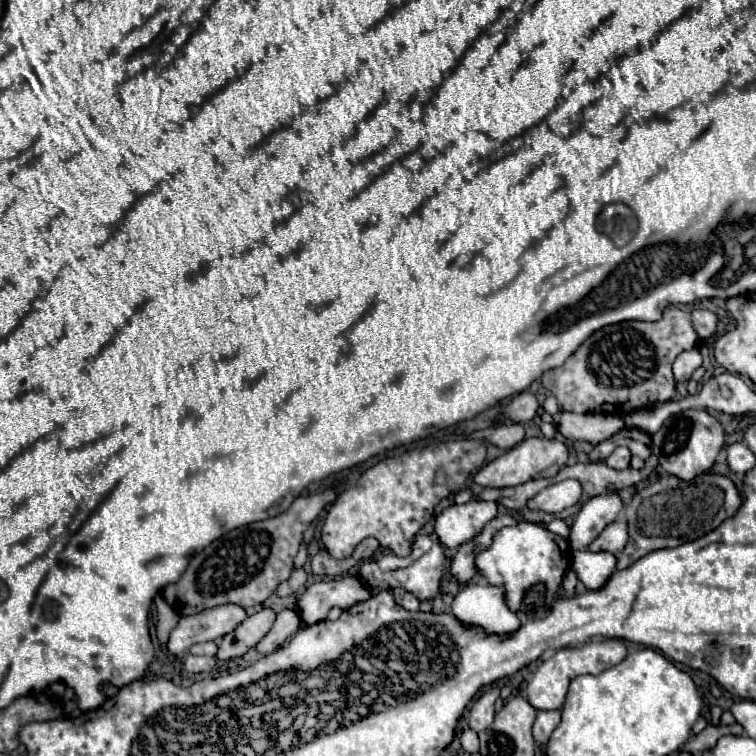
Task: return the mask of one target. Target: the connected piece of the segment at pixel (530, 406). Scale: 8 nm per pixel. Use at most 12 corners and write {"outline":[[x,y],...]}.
{"outline":[[532,392],[514,396],[502,416],[524,424],[536,416],[538,400]]}

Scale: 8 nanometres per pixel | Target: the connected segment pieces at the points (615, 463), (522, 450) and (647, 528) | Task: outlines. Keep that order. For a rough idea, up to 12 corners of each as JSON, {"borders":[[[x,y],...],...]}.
{"borders":[[[624,446],[608,456],[606,464],[614,470],[630,466],[630,450]],[[526,438],[474,476],[486,488],[518,486],[568,462],[556,438]],[[722,474],[666,476],[624,508],[618,570],[700,538],[742,500]]]}

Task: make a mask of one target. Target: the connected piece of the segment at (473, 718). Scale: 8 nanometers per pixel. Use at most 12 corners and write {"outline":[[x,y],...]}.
{"outline":[[500,687],[484,692],[470,706],[468,724],[486,730],[495,717]]}

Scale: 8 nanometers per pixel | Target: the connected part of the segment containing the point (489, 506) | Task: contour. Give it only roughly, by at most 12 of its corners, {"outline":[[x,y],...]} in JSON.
{"outline":[[486,500],[448,506],[436,536],[448,548],[472,540],[496,516]]}

